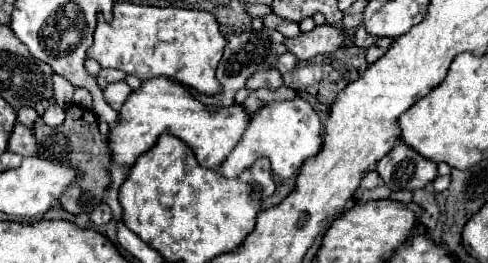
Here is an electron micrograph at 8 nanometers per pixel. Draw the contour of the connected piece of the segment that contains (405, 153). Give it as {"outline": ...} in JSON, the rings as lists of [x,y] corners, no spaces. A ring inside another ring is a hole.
{"outline":[[[399,140],[397,146],[381,158],[377,172],[391,190],[417,190],[435,180],[437,164]]]}

